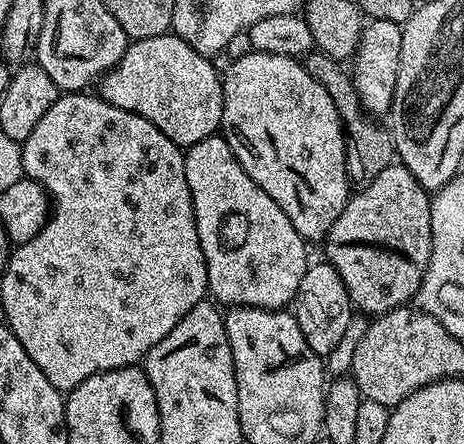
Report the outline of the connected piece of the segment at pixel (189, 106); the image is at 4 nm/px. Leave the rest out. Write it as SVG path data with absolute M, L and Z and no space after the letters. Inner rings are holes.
M174 32L134 39L117 65L103 75L98 86L99 97L109 104L117 104L117 108L125 108L125 112L137 112L137 116L145 116L149 124L161 128L161 132L165 132L165 136L169 136L169 140L173 140L173 144L180 148L212 137L223 124L223 79L220 71L208 55L197 52Z

